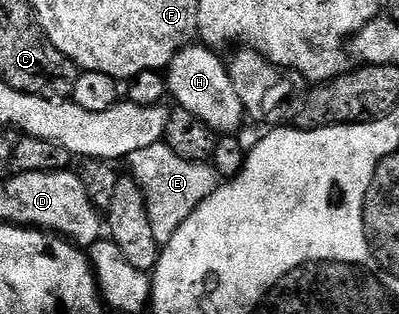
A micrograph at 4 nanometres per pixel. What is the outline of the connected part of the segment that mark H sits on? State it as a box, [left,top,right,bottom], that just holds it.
[167,45,246,133]

